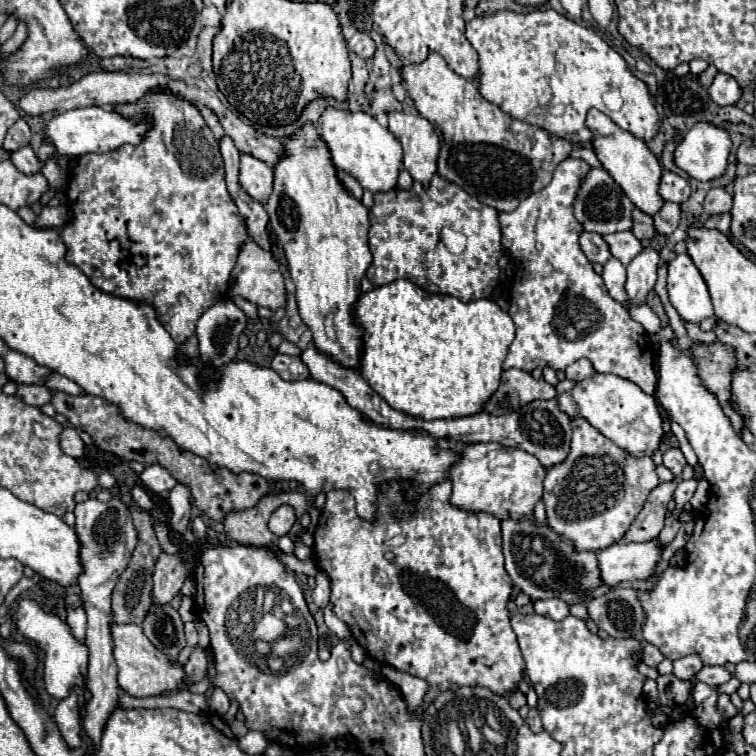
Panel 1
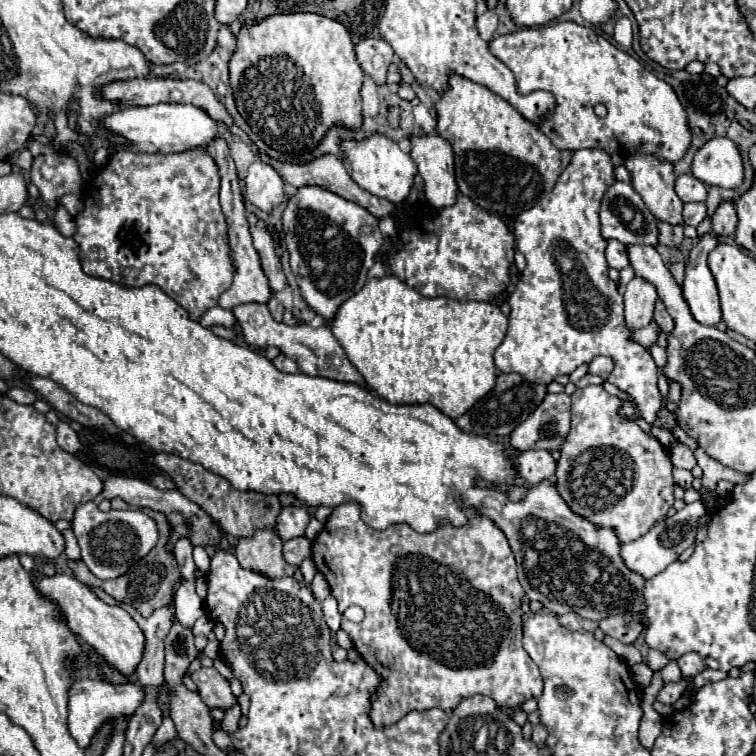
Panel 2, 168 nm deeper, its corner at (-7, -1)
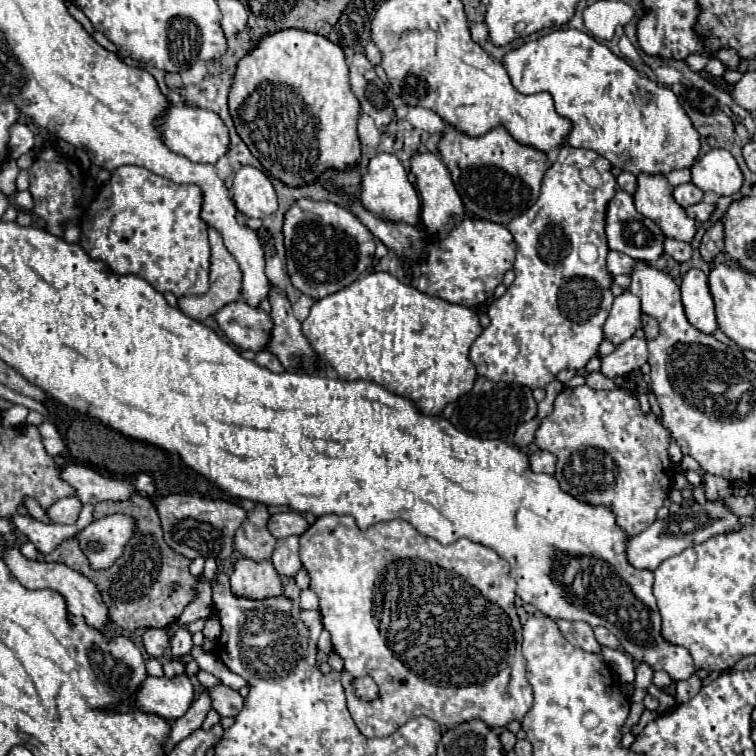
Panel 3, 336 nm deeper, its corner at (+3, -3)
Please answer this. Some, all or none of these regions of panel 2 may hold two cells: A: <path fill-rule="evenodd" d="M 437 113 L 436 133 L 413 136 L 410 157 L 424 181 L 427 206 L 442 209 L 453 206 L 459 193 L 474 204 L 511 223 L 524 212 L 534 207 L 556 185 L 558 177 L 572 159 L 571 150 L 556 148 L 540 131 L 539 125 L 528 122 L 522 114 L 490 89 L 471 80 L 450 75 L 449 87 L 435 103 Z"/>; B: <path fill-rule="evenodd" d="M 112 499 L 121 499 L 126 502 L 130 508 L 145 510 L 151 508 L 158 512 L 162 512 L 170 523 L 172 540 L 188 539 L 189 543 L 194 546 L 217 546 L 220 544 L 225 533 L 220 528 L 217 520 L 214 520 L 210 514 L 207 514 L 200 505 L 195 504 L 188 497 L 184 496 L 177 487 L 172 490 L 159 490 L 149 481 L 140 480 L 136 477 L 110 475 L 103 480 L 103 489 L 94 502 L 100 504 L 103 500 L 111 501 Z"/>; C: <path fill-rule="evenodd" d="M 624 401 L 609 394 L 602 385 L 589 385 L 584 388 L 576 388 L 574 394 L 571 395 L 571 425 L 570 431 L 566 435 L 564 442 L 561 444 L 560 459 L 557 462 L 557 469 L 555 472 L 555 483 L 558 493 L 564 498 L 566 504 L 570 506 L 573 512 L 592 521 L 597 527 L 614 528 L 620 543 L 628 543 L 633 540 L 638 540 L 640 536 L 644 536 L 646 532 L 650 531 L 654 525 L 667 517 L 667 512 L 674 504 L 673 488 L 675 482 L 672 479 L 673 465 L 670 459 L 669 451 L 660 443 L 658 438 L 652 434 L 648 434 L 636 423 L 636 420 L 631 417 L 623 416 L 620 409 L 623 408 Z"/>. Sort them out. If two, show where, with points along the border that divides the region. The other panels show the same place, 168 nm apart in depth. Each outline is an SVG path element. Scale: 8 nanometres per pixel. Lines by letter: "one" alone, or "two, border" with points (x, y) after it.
A: two, border (436, 133), (449, 143), (454, 153), (454, 175), (459, 192)
B: one
C: one

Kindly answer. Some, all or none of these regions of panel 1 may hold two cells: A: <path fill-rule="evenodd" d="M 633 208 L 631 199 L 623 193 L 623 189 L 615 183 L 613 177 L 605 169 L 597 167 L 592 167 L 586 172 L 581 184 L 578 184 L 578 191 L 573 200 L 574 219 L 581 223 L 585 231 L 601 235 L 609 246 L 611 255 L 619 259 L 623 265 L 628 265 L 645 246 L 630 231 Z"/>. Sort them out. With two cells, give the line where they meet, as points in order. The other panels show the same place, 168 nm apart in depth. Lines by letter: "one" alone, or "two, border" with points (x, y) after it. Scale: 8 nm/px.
A: two, border (629, 230), (616, 230), (602, 236)

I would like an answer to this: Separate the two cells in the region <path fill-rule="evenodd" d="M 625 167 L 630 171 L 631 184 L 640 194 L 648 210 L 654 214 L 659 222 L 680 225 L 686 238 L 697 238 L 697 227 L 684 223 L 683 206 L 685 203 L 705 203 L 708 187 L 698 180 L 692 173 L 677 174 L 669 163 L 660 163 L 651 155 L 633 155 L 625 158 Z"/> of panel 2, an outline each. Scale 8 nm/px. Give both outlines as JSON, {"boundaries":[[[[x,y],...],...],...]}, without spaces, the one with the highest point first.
{"boundaries":[[[[637,154],[625,158],[625,167],[630,171],[631,184],[634,190],[640,194],[648,210],[654,214],[659,222],[680,225],[686,238],[697,238],[697,227],[684,223],[683,206],[685,202],[682,202],[675,192],[675,182],[678,174],[675,173],[672,164],[660,163],[658,159],[651,155]]],[[[681,173],[677,175],[675,192],[678,198],[685,203],[705,203],[708,196],[708,187],[698,180],[692,173]]]]}

